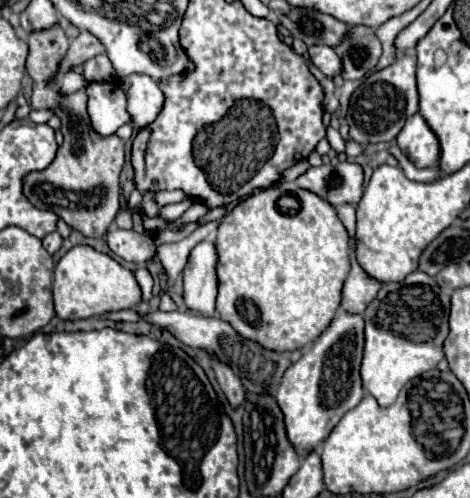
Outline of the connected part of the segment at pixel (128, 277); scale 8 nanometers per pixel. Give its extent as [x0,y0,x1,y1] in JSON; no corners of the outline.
[53,246,141,320]

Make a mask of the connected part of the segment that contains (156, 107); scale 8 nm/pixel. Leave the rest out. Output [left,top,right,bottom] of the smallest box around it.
[121,76,165,130]

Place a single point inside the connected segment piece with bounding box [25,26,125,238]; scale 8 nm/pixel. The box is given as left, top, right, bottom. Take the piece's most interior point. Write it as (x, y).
(88, 165)

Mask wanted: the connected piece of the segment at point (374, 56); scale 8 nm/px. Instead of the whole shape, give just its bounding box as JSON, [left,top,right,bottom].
[335,26,381,80]

